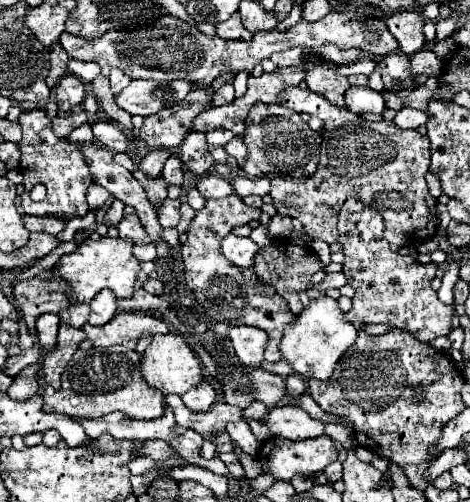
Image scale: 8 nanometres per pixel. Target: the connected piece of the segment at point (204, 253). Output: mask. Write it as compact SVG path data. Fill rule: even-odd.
M237 195L225 199L209 199L201 211L197 211L195 219L187 229L187 241L181 245L185 283L189 291L195 295L199 305L215 319L227 325L251 325L259 327L269 335L269 343L265 349L265 359L275 363L281 359L279 343L283 337L285 325L289 325L295 315L289 311L289 305L283 297L279 297L269 285L259 285L253 279L251 269L241 269L231 265L221 255L223 237L235 227L245 225L253 219L259 219L261 209L249 207Z

